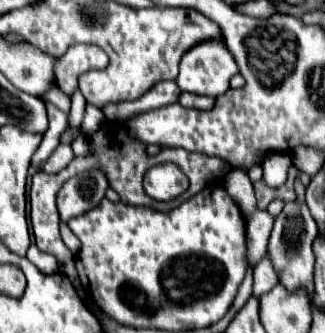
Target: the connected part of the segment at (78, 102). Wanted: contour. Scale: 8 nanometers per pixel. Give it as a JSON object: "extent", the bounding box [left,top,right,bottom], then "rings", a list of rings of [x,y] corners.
{"extent":[69,91,85,129],"rings":[[[77,91],[71,99],[71,111],[69,111],[69,127],[71,129],[79,129],[81,121],[83,121],[83,113],[85,113],[85,99],[81,95],[81,91]]]}

